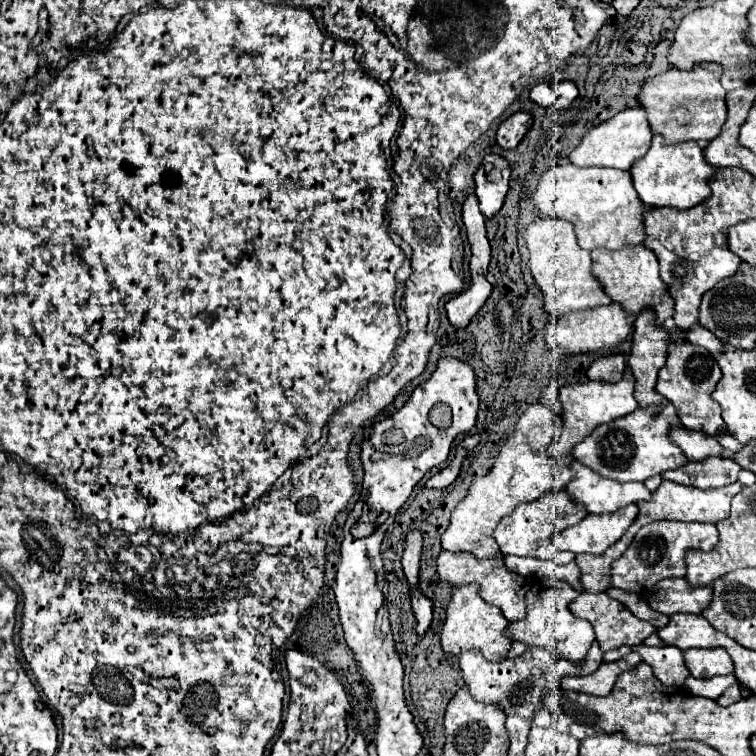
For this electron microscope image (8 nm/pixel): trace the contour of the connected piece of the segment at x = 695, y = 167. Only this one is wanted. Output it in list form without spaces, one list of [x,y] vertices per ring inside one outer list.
[[[653,136],[649,152],[631,166],[633,184],[639,198],[655,208],[693,208],[711,196],[709,180],[715,174],[715,168],[703,156],[703,148],[695,142],[667,144],[663,136]]]

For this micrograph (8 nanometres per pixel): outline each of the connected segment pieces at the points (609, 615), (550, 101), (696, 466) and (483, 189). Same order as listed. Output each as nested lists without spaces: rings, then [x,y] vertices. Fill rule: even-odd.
[[[581,592],[571,604],[569,604],[569,610],[579,616],[579,618],[585,618],[591,622],[593,630],[595,630],[595,636],[597,636],[597,644],[603,652],[609,652],[609,650],[615,650],[623,644],[627,646],[637,646],[641,644],[655,628],[651,626],[651,622],[645,622],[645,620],[639,620],[635,614],[631,614],[619,600],[611,598],[607,592],[599,592],[599,594],[591,594],[591,592]]]
[[[541,82],[537,84],[533,90],[531,90],[531,100],[541,106],[541,108],[551,108],[557,104],[557,94],[555,94],[555,88],[553,84],[549,82]]]
[[[705,458],[699,462],[687,462],[683,468],[663,472],[665,480],[679,484],[691,484],[697,488],[723,488],[737,480],[741,466],[729,458]]]
[[[489,154],[481,162],[475,174],[475,194],[479,199],[479,208],[483,208],[481,214],[485,218],[493,218],[501,210],[509,190],[509,174],[511,168],[507,160],[499,154]]]

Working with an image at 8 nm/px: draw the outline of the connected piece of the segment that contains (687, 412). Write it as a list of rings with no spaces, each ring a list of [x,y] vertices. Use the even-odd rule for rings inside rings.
[[[673,342],[669,346],[667,364],[659,370],[655,388],[661,396],[665,396],[667,400],[675,404],[685,428],[701,430],[709,436],[717,436],[717,432],[725,428],[723,418],[721,418],[721,408],[711,398],[711,392],[715,390],[719,378],[721,378],[721,368],[717,366],[715,358],[705,348],[693,346],[691,342]]]

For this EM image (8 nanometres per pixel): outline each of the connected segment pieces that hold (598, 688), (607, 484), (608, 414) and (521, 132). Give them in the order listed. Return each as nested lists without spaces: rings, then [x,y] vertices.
[[[629,652],[621,660],[601,664],[593,674],[589,676],[567,676],[561,680],[561,690],[565,692],[583,692],[591,696],[607,696],[611,694],[615,680],[619,674],[633,670],[637,664],[641,664],[641,656],[637,652]]]
[[[573,460],[573,480],[567,484],[569,496],[583,504],[587,512],[603,514],[615,512],[627,504],[637,504],[641,500],[651,500],[653,492],[647,490],[643,482],[617,482],[593,472],[589,466]]]
[[[621,378],[619,382],[613,382],[613,384],[603,382],[603,380],[589,380],[589,382],[577,382],[577,384],[563,386],[559,390],[563,428],[561,428],[561,434],[551,442],[549,454],[563,456],[579,440],[587,438],[599,424],[607,424],[615,418],[621,418],[621,416],[633,412],[639,406],[633,396],[633,384],[635,384],[635,378]]]
[[[517,112],[517,114],[509,116],[505,122],[501,122],[501,126],[497,130],[499,148],[503,148],[503,150],[517,148],[517,144],[527,134],[531,124],[533,124],[533,118],[527,112]]]

